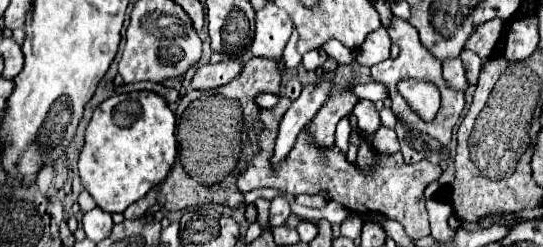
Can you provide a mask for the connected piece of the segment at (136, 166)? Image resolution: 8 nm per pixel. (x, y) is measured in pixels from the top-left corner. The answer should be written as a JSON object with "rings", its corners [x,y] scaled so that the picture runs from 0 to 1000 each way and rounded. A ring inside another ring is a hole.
{"rings":[[[241,368],[201,393],[175,449],[157,530],[157,587],[145,636],[145,709],[153,757],[168,781],[179,830],[197,862],[227,862],[241,822],[267,798],[282,757],[297,749],[326,644],[322,466],[308,409],[282,368]]]}

